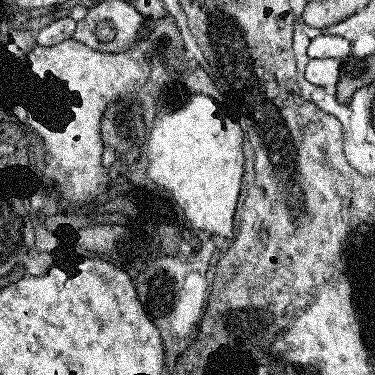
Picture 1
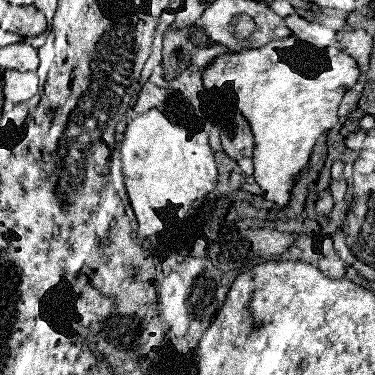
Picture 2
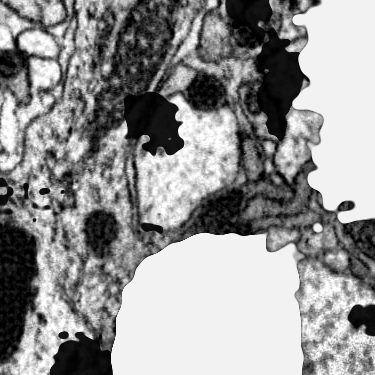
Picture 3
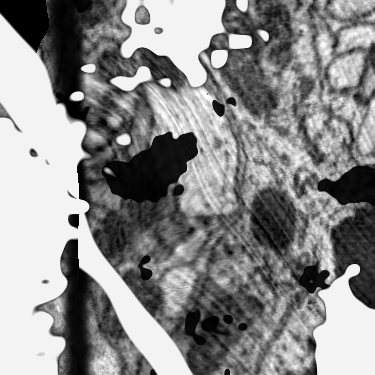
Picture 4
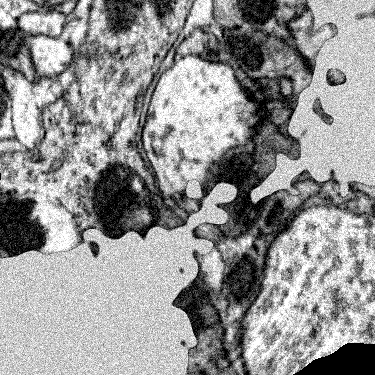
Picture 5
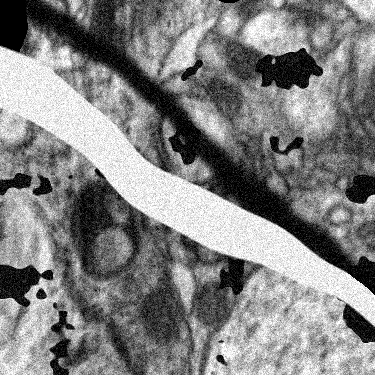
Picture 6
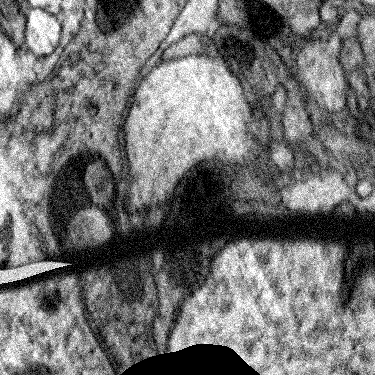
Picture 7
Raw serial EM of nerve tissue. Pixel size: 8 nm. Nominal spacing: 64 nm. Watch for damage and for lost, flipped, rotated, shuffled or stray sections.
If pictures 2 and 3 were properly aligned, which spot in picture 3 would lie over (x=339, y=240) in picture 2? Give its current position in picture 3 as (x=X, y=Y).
(x=340, y=231)

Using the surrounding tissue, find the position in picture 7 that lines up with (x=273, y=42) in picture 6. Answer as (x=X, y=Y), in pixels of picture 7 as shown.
(x=287, y=4)

